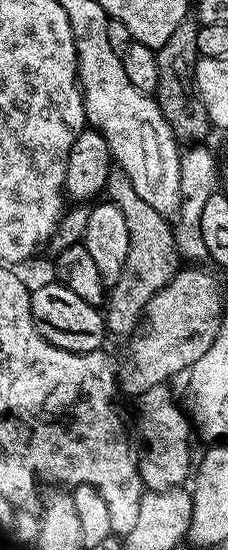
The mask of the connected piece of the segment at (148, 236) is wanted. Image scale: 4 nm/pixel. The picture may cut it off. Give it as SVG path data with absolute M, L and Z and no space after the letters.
M119 167L108 174L106 186L107 200L115 203L126 219L126 227L130 230L130 251L126 251L126 267L122 267L122 275L118 275L118 283L110 287L106 297L106 308L103 310L104 324L107 332L116 337L131 338L139 330L146 307L172 276L181 268L182 258L176 252L176 235L174 225L169 218L163 217L146 199L134 191L134 183L126 179Z

